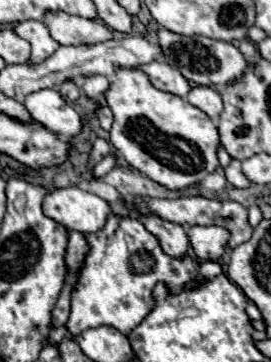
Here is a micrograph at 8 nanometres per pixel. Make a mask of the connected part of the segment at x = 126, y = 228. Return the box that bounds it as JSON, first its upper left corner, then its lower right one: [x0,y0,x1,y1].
[67,215,199,335]

